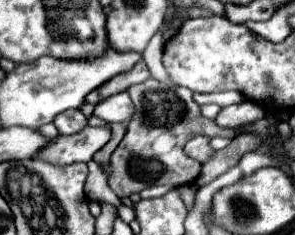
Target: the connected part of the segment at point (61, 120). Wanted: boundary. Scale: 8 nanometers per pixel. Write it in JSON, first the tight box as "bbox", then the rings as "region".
{"bbox":[53,109,87,135],"region":[[[69,109],[59,113],[53,125],[59,129],[59,135],[73,135],[87,125],[87,117],[81,113],[81,109]]]}

